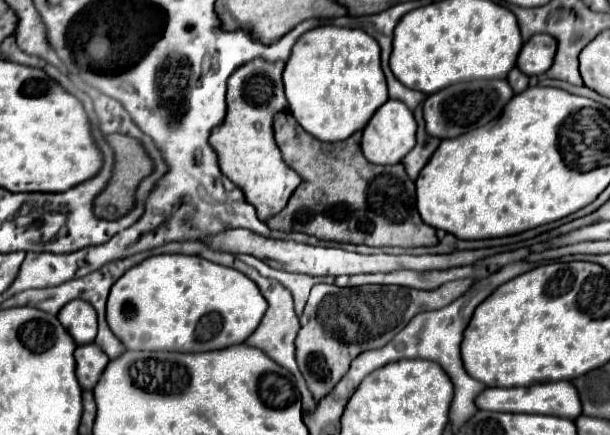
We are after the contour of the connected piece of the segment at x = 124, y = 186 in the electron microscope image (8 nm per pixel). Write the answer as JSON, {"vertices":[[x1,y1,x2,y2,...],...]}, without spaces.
{"vertices":[[108,134,106,142,114,150,114,170,112,170,112,176,110,176,106,188,94,198,94,214,98,218,116,220,116,218,124,216,134,206,134,190,136,190,138,182,152,172,152,160,146,156,146,152,142,150,140,142,136,142,130,136]]}

